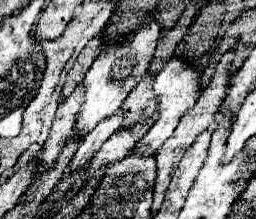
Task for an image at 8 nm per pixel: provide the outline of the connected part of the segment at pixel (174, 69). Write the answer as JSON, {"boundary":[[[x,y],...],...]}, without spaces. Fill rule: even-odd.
{"boundary":[[[174,56],[174,58],[170,58],[170,60],[166,62],[166,66],[162,68],[162,72],[156,76],[156,84],[154,84],[154,92],[156,92],[156,96],[158,96],[158,100],[160,100],[160,102],[158,102],[160,118],[158,118],[158,122],[154,122],[154,126],[148,130],[148,134],[144,134],[144,138],[136,144],[136,150],[134,150],[134,152],[142,154],[142,156],[152,156],[152,154],[156,154],[156,150],[172,136],[172,132],[174,132],[174,128],[178,126],[182,114],[188,112],[188,110],[196,104],[196,100],[198,100],[198,96],[200,96],[200,90],[202,90],[200,80],[202,80],[202,72],[196,70],[196,68],[194,68],[192,64],[188,64],[186,60],[180,60],[180,58]]]}

